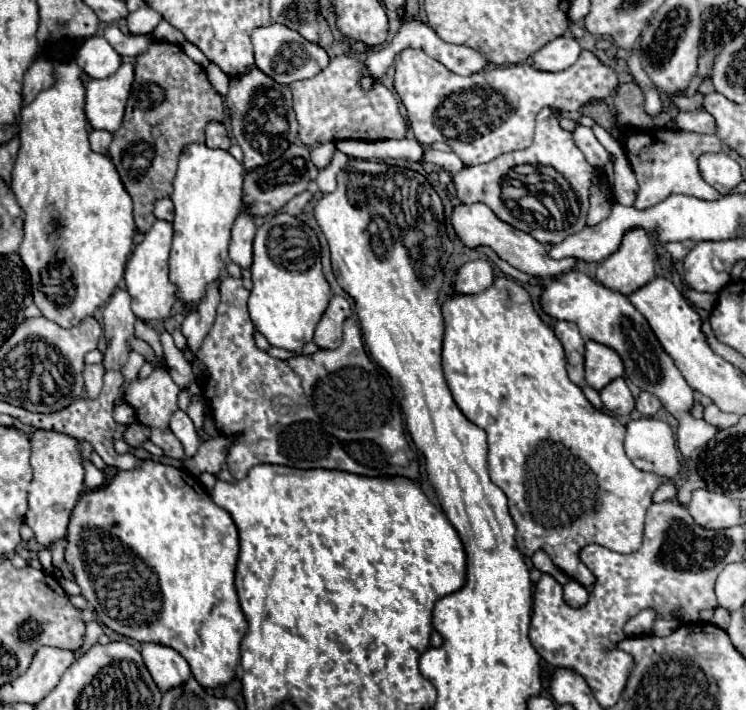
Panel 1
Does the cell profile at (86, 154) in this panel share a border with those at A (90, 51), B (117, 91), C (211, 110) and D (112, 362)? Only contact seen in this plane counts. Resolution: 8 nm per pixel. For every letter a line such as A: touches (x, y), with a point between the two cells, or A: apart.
A: touches (78, 64)
B: touches (85, 102)
C: touches (126, 190)
D: touches (111, 294)

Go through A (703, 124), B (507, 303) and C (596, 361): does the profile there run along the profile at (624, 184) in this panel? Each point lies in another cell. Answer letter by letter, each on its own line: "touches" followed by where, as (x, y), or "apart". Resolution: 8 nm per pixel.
A: apart
B: apart
C: apart

